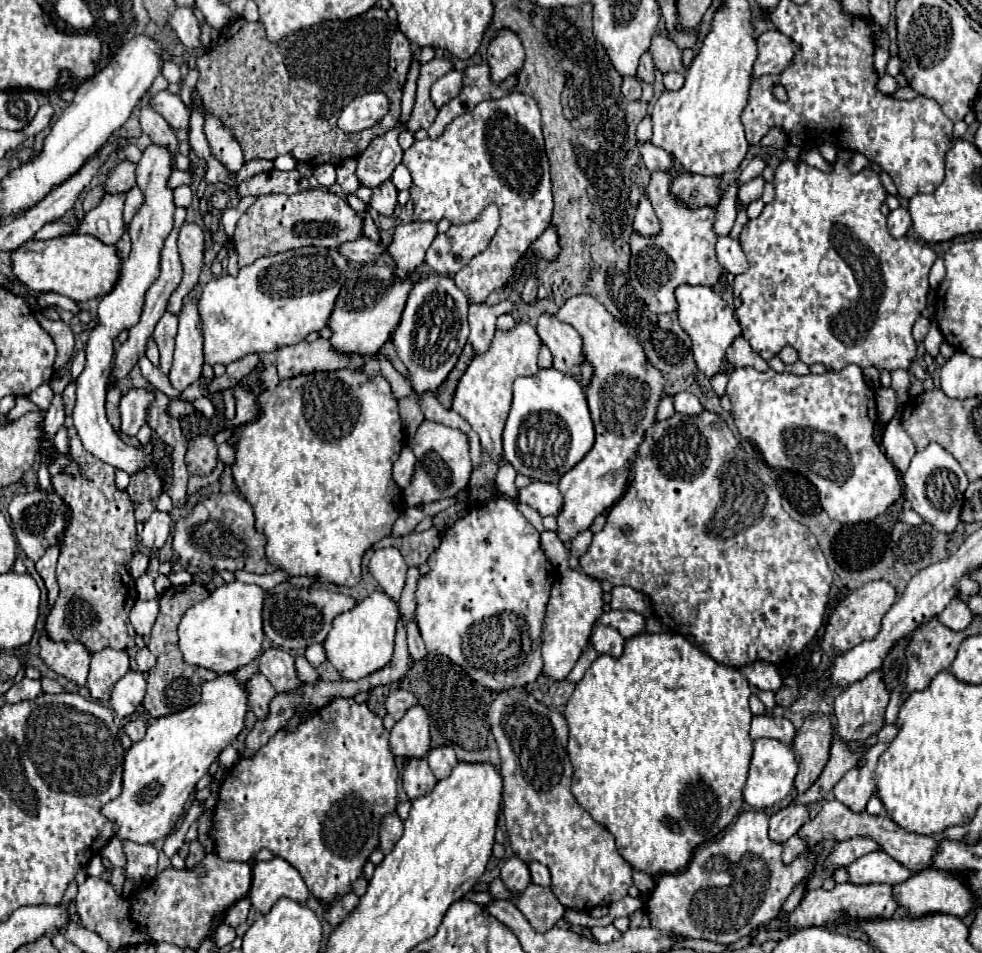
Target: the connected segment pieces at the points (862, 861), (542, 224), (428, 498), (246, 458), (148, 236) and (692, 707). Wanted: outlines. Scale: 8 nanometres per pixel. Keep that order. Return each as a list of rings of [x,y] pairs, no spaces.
[[[884,851],[868,853],[868,855],[856,859],[854,863],[850,863],[846,867],[846,871],[850,875],[850,883],[854,883],[854,885],[866,885],[866,883],[896,885],[900,881],[906,881],[912,875],[912,871],[908,871],[900,863],[892,861],[892,857],[888,857]]]
[[[512,91],[508,97],[502,97],[502,99],[492,99],[492,101],[482,101],[480,105],[476,105],[472,111],[456,117],[444,131],[444,135],[440,139],[424,139],[424,141],[414,141],[414,145],[404,151],[404,159],[402,163],[410,169],[412,173],[412,187],[410,187],[410,195],[412,195],[412,201],[414,201],[414,215],[418,217],[418,221],[440,221],[440,219],[450,219],[454,225],[460,225],[460,223],[468,223],[468,221],[474,221],[480,211],[484,207],[488,207],[490,203],[496,203],[498,209],[500,209],[500,227],[496,231],[496,237],[490,241],[488,249],[480,255],[476,255],[464,269],[460,269],[456,275],[454,275],[454,283],[466,293],[468,301],[470,303],[484,303],[484,299],[498,287],[504,287],[508,283],[508,279],[512,277],[514,273],[514,267],[516,263],[520,261],[520,257],[526,253],[526,249],[546,231],[546,227],[550,225],[550,219],[552,219],[552,191],[550,191],[550,165],[548,165],[548,159],[546,159],[546,153],[544,153],[544,139],[542,139],[542,129],[540,129],[540,109],[536,105],[536,101],[520,91]]]
[[[422,421],[410,445],[418,463],[416,463],[416,473],[412,477],[412,485],[404,489],[404,499],[408,507],[452,497],[468,485],[472,463],[468,455],[468,437],[460,429],[450,429],[434,421]]]
[[[350,369],[318,371],[318,373],[308,373],[308,375],[284,379],[278,383],[278,387],[262,391],[258,397],[258,405],[260,405],[258,419],[252,423],[246,423],[242,427],[238,447],[236,447],[236,463],[232,467],[232,475],[234,475],[236,487],[240,489],[240,493],[252,505],[252,509],[256,513],[256,529],[260,529],[268,539],[268,543],[266,543],[268,561],[290,575],[308,575],[308,577],[316,577],[324,583],[336,583],[342,587],[358,585],[360,563],[362,563],[366,549],[370,549],[382,537],[390,535],[394,521],[400,517],[400,513],[404,509],[402,489],[392,479],[392,465],[400,457],[400,451],[406,443],[406,437],[404,437],[402,419],[398,413],[398,401],[392,395],[390,383],[382,375],[368,377],[364,371],[350,371]]]
[[[150,145],[142,153],[142,159],[136,165],[136,185],[142,189],[146,201],[140,207],[140,211],[134,215],[132,223],[128,225],[128,233],[132,239],[132,251],[130,251],[130,257],[120,267],[120,275],[118,275],[116,285],[98,303],[98,323],[90,331],[88,345],[86,345],[86,367],[80,373],[80,377],[76,379],[78,389],[76,389],[76,407],[74,407],[72,419],[74,419],[74,427],[82,439],[84,449],[90,451],[100,461],[126,471],[128,475],[136,475],[140,471],[146,471],[150,465],[154,467],[154,463],[144,449],[124,443],[122,437],[112,429],[112,425],[106,419],[104,401],[106,401],[106,389],[108,389],[108,379],[110,379],[110,371],[112,371],[114,339],[118,337],[120,331],[130,329],[140,321],[144,293],[158,277],[160,249],[164,245],[164,239],[168,237],[168,233],[174,227],[172,191],[166,187],[170,171],[172,171],[170,153],[166,149],[156,147],[156,145]]]
[[[640,633],[626,641],[624,655],[620,659],[600,655],[590,665],[590,671],[592,675],[584,675],[582,681],[576,683],[576,689],[564,711],[568,729],[570,729],[566,749],[574,767],[572,795],[576,797],[580,807],[590,813],[590,817],[596,823],[604,825],[616,837],[618,853],[632,865],[634,871],[644,871],[652,877],[662,875],[662,873],[680,873],[682,869],[686,869],[694,847],[700,843],[714,841],[740,813],[742,787],[746,783],[748,767],[752,759],[752,741],[748,737],[750,719],[752,719],[748,697],[752,695],[752,691],[748,687],[748,681],[738,669],[726,667],[714,661],[712,657],[708,657],[704,651],[694,647],[688,639],[684,639],[678,633]]]

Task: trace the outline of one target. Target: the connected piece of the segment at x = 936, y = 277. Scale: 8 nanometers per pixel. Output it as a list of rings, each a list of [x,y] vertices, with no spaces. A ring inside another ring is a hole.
[[[940,257],[940,259],[932,265],[932,271],[930,271],[930,285],[932,285],[932,287],[938,287],[940,281],[944,279],[944,273],[946,273],[946,267],[944,267],[944,259]]]

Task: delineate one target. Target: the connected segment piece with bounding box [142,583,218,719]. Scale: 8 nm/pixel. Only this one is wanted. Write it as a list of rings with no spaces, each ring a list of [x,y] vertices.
[[[190,583],[190,585],[180,585],[180,587],[170,587],[162,593],[160,597],[160,613],[158,619],[154,623],[152,633],[148,635],[146,647],[156,655],[156,665],[154,669],[150,669],[148,673],[148,689],[146,689],[146,697],[144,697],[144,709],[156,719],[156,717],[164,717],[176,711],[182,711],[190,705],[196,705],[200,701],[200,687],[206,681],[216,679],[218,675],[214,671],[202,669],[202,667],[194,667],[194,665],[186,665],[182,659],[182,653],[178,649],[178,623],[182,619],[182,615],[186,613],[188,607],[192,607],[194,603],[202,601],[204,597],[208,597],[210,593],[204,589],[204,585],[198,583]]]

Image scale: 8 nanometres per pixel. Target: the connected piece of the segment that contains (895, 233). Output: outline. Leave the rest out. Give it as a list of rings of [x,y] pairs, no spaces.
[[[898,207],[896,211],[890,211],[890,215],[888,215],[888,231],[890,231],[892,237],[898,239],[898,237],[906,235],[910,225],[912,225],[912,219],[910,219],[908,209]]]

